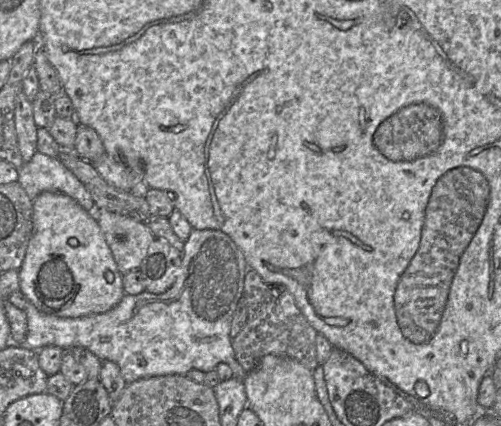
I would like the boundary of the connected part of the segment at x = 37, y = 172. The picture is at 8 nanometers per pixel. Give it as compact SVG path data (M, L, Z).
M36 151L31 160L19 169L18 182L32 201L45 191L62 193L73 198L94 218L97 216L88 190L58 158Z

